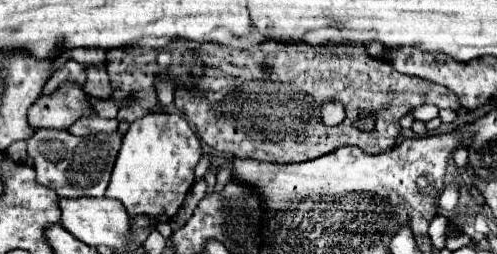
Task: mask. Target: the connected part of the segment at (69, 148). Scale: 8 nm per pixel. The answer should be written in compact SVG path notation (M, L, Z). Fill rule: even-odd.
M35 129L29 139L25 139L29 157L35 161L37 183L53 189L61 199L77 197L103 197L109 185L109 175L121 145L119 133L97 133L89 137L75 137L69 131L55 129Z

